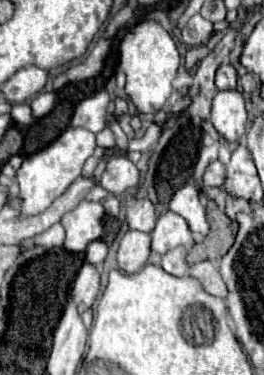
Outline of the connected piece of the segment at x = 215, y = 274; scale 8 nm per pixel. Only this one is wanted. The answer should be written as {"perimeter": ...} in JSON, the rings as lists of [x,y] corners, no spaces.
{"perimeter":[[[210,260],[198,262],[190,268],[190,274],[202,282],[202,286],[208,294],[218,296],[218,298],[226,298],[226,286],[224,286],[224,280],[222,280],[214,262],[210,262]]]}

